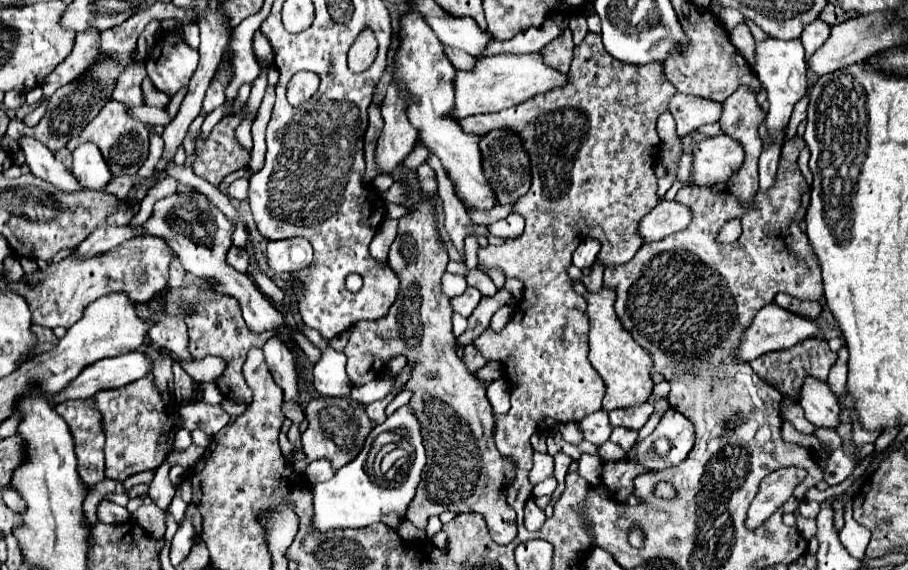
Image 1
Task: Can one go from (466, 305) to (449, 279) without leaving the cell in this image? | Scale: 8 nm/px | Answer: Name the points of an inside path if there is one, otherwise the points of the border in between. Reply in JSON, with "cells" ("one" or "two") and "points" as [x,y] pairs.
{"cells":"two","points":[[450,299],[455,298],[455,296],[461,295],[468,287]]}

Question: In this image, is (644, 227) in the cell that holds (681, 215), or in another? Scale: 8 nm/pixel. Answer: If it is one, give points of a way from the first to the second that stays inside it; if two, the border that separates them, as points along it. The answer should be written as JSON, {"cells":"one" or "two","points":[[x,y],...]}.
{"cells":"one","points":[[663,226]]}

